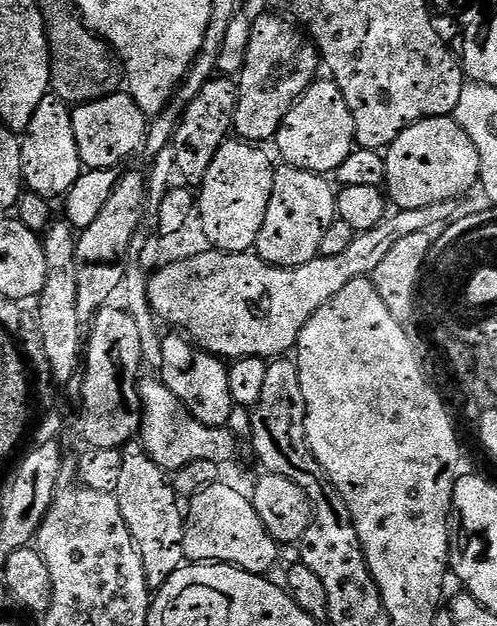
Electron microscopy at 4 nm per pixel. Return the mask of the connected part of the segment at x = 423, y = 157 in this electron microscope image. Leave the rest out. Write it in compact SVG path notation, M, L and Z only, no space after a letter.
M452 117L424 119L410 125L386 148L384 164L387 198L402 211L460 199L480 181L478 149Z

